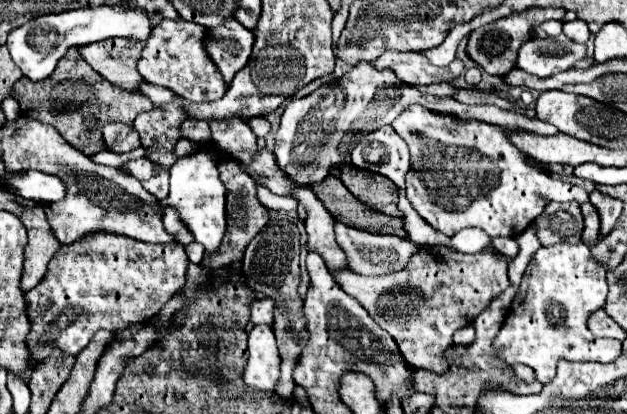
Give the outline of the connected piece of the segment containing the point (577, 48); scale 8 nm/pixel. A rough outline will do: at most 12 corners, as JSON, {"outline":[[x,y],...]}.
{"outline":[[557,37],[527,41],[517,67],[537,77],[569,71],[587,45]]}

